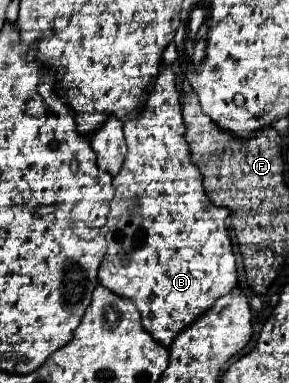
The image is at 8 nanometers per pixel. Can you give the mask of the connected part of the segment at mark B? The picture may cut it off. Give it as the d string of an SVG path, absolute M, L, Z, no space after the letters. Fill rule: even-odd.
M165 68L153 92L147 98L145 110L125 122L127 156L121 172L113 178L115 198L107 216L107 254L99 268L99 284L121 298L131 298L141 314L141 326L165 348L171 346L179 330L193 324L201 314L211 310L215 302L237 286L235 254L227 230L227 208L211 204L203 190L203 176L191 162L191 152L185 142L185 124L181 118L181 94L175 88L175 74Z

